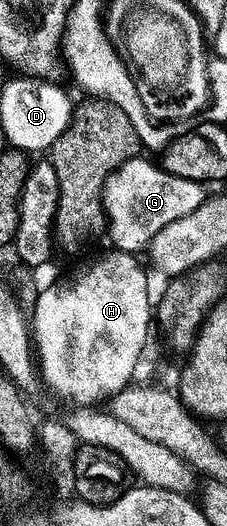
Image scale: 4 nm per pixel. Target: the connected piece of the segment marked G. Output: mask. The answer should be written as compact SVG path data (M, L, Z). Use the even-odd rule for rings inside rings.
M144 156L130 159L109 176L105 184L105 212L107 219L107 235L113 243L112 246L119 252L137 255L140 251L147 251L156 235L160 234L166 226L184 219L186 216L196 212L208 199L207 191L203 185L188 182L187 179L176 178L163 171L159 165L154 165Z

